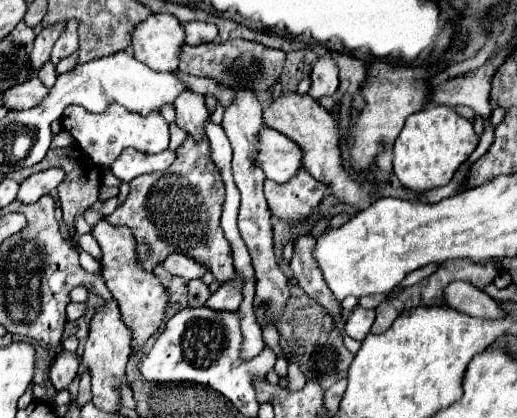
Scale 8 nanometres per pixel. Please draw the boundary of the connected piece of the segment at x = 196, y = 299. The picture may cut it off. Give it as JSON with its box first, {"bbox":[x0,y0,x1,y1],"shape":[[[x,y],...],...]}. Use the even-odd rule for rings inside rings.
{"bbox":[189,280,211,306],"shape":[[[203,280],[189,282],[189,306],[203,306],[209,296],[211,296],[211,290]]]}

